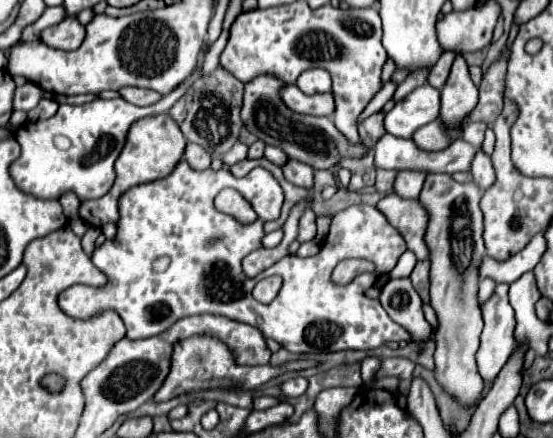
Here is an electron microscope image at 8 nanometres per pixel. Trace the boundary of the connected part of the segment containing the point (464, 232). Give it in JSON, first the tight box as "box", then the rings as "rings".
{"box":[418,174,486,404],"rings":[[[428,174],[422,186],[422,192],[418,196],[420,204],[430,214],[430,222],[426,228],[424,242],[428,244],[430,250],[430,304],[438,314],[438,332],[436,332],[436,352],[434,352],[434,362],[436,362],[436,378],[440,384],[446,388],[448,394],[456,396],[464,404],[476,402],[482,392],[482,376],[478,374],[476,366],[476,352],[480,344],[480,334],[482,334],[482,314],[476,302],[476,292],[478,292],[478,266],[482,262],[482,256],[486,254],[484,240],[482,240],[482,210],[478,206],[480,202],[480,190],[474,182],[460,184],[456,182],[450,174]]]}

